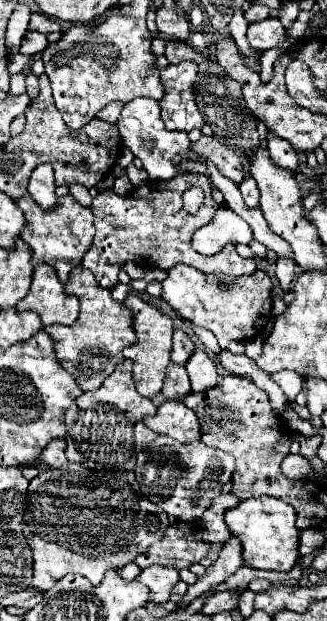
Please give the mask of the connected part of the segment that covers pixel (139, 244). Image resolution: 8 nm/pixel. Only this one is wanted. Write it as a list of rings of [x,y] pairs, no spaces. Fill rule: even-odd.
[[[192,172],[176,174],[174,178],[170,178],[168,190],[160,190],[160,188],[154,190],[150,186],[148,194],[152,196],[154,192],[156,192],[156,200],[142,196],[140,190],[126,194],[126,196],[118,196],[112,190],[104,190],[104,192],[98,192],[98,196],[92,200],[90,208],[94,212],[96,236],[94,236],[90,250],[82,258],[82,266],[88,268],[96,276],[98,286],[112,288],[114,282],[118,280],[118,272],[122,264],[126,264],[128,260],[138,266],[146,264],[146,268],[172,268],[174,264],[188,264],[206,274],[222,274],[224,278],[240,278],[244,274],[256,272],[256,262],[242,258],[232,244],[224,246],[224,250],[214,256],[198,254],[192,248],[188,236],[192,238],[194,230],[210,222],[216,210],[216,202],[210,196],[210,182],[204,174],[192,174]],[[194,186],[204,188],[206,202],[200,208],[200,212],[188,214],[182,208],[182,194],[184,190],[194,188]]]

